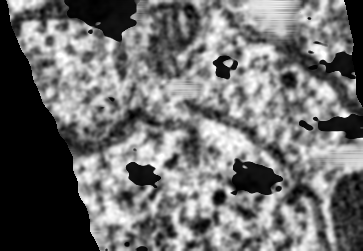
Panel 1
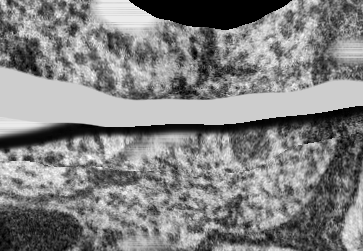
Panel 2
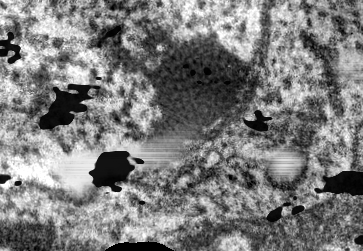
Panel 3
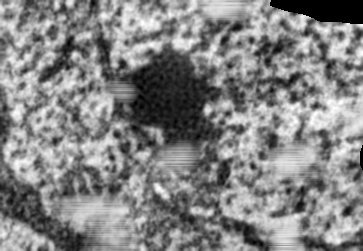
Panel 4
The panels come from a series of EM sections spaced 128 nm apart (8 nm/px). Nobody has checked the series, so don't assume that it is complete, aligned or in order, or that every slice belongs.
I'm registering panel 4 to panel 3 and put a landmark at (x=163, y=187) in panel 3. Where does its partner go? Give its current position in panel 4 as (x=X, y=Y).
(x=202, y=201)

